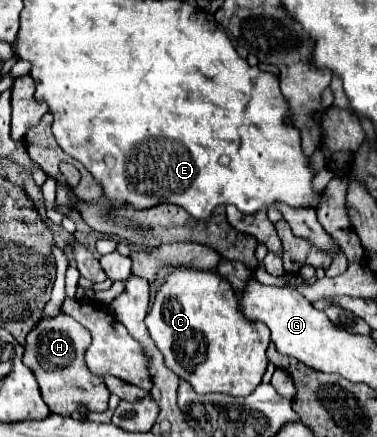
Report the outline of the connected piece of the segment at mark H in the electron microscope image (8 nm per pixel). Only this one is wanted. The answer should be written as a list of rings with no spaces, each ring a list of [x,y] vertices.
[[[58,314],[52,320],[44,320],[40,322],[28,336],[24,342],[24,364],[34,372],[42,398],[48,404],[52,414],[60,414],[60,416],[72,416],[76,412],[80,412],[80,408],[88,408],[88,412],[104,412],[108,408],[108,398],[110,392],[104,386],[100,376],[94,376],[92,372],[88,372],[86,364],[84,364],[84,350],[90,344],[90,332],[78,324],[74,318],[66,316],[66,314]]]

